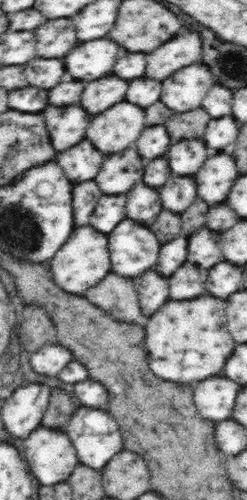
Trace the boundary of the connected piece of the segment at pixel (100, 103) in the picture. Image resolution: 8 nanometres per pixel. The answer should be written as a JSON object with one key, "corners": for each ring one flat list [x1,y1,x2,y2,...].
{"corners":[[106,76,106,78,98,78,96,82,88,82,82,98,80,98,80,106,88,112,88,114,100,114,106,108,118,104,124,100,128,82,118,78,118,76]]}

